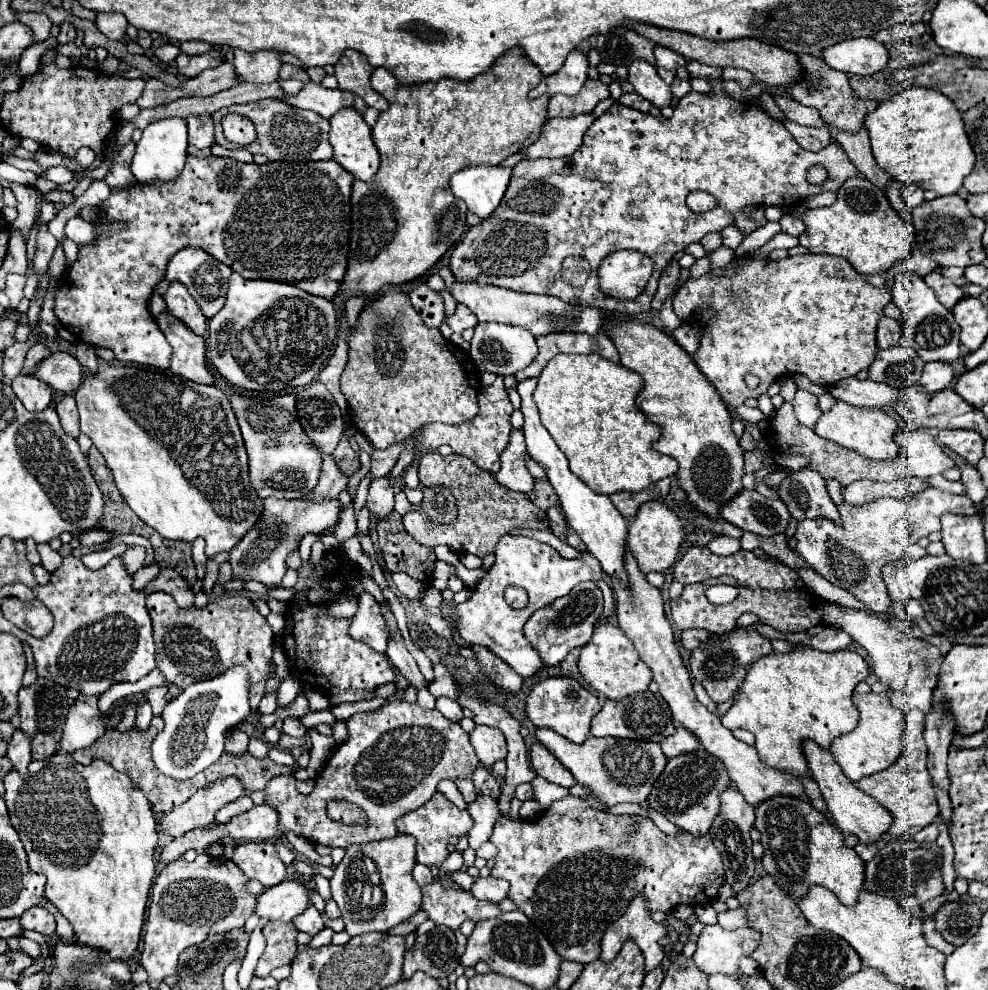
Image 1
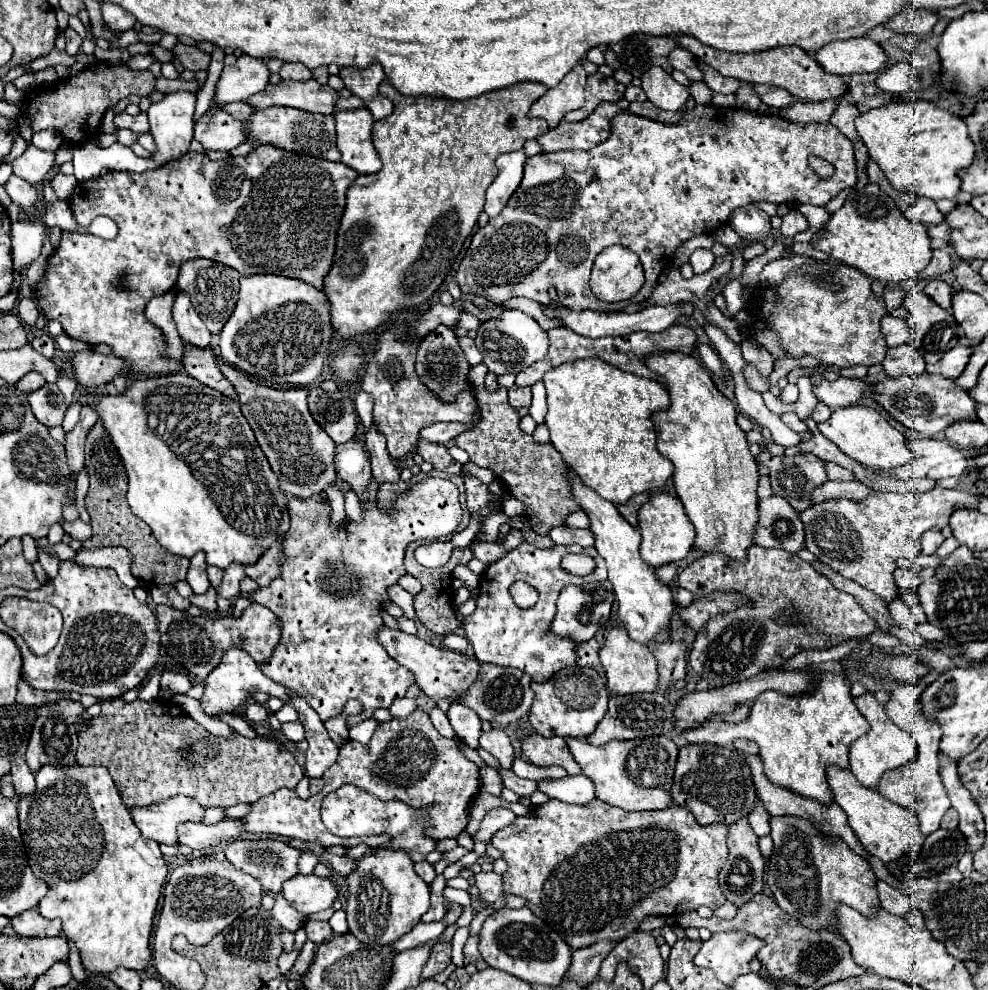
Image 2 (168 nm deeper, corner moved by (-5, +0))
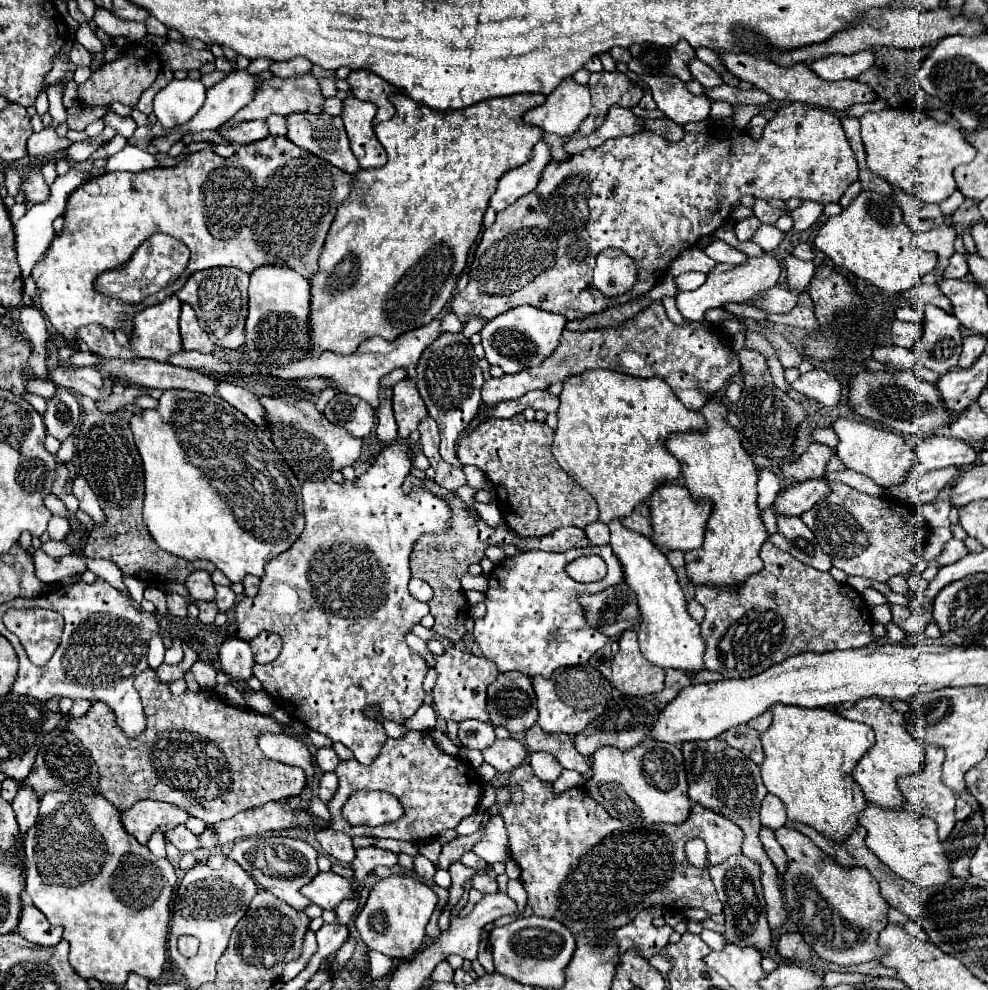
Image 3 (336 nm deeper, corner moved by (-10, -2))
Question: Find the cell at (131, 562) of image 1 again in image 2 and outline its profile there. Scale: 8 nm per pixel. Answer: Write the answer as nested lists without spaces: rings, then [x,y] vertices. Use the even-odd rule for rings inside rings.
[[[102,547],[102,549],[80,549],[72,559],[80,567],[110,567],[118,573],[120,581],[128,587],[138,587],[138,579],[130,573],[132,555],[124,547]]]

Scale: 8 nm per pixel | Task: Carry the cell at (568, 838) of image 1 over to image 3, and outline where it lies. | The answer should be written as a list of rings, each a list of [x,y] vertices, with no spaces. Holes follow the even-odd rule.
[[[529,763],[519,765],[511,775],[509,783],[517,783],[523,789],[523,803],[509,803],[501,807],[499,813],[505,819],[509,831],[509,851],[511,859],[521,867],[521,883],[529,895],[529,905],[535,915],[551,917],[569,927],[575,935],[587,929],[619,929],[635,919],[645,907],[665,907],[675,913],[683,909],[705,909],[707,913],[723,913],[723,903],[717,899],[717,891],[711,883],[707,867],[695,867],[685,855],[685,843],[689,839],[701,837],[707,845],[709,865],[719,865],[731,855],[741,853],[743,831],[729,819],[701,807],[693,805],[689,819],[679,825],[653,823],[653,827],[629,829],[615,817],[611,817],[595,799],[589,797],[585,789],[569,789],[563,795],[551,793],[551,783],[543,783],[533,775]]]

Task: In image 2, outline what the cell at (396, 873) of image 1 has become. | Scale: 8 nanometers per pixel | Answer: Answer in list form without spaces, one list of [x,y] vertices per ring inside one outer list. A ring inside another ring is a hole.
[[[380,849],[376,855],[364,855],[358,863],[358,869],[348,875],[348,927],[350,933],[356,935],[366,945],[392,945],[402,935],[410,933],[418,923],[424,911],[430,907],[430,887],[416,875],[412,859],[404,851],[394,849]]]

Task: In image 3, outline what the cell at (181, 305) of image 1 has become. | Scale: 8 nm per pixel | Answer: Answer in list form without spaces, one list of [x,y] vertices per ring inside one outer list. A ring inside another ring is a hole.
[[[183,303],[179,327],[181,327],[181,339],[183,339],[183,349],[185,351],[195,349],[195,351],[201,351],[201,353],[211,353],[215,349],[213,341],[199,327],[195,311],[189,307],[189,303]]]

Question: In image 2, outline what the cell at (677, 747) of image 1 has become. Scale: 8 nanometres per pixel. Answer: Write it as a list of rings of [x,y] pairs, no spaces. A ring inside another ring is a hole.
[[[820,673],[820,685],[814,693],[784,697],[782,693],[766,691],[754,701],[748,721],[734,725],[720,719],[712,719],[706,721],[700,729],[682,731],[680,739],[686,743],[716,745],[728,745],[738,737],[752,739],[760,747],[764,775],[774,785],[788,789],[800,797],[810,797],[822,805],[830,805],[834,801],[834,795],[826,781],[826,769],[830,765],[848,769],[850,743],[866,735],[868,729],[868,721],[852,703],[846,679],[834,673]]]

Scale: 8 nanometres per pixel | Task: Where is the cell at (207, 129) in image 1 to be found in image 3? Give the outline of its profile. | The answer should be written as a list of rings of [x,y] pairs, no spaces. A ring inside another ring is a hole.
[[[249,121],[249,123],[239,123],[237,127],[221,127],[217,133],[231,141],[231,145],[249,145],[253,141],[265,139],[269,135],[267,125],[263,121]]]

